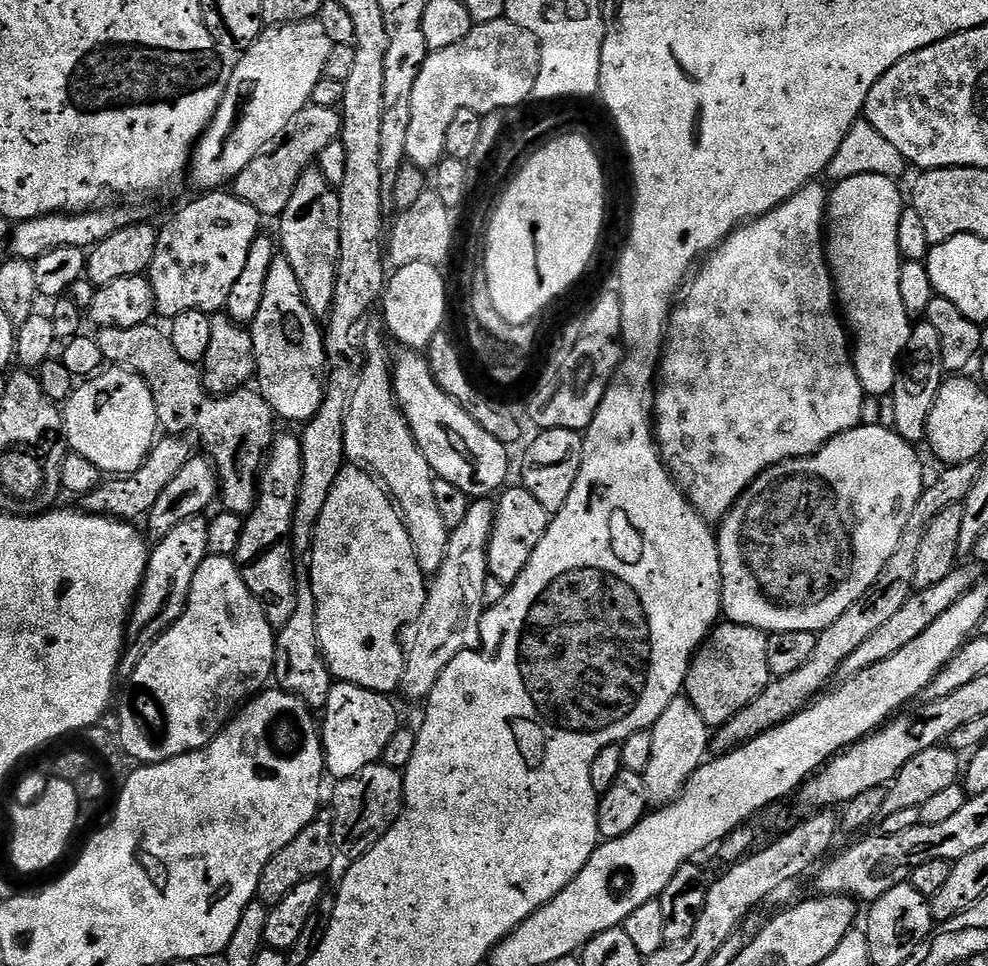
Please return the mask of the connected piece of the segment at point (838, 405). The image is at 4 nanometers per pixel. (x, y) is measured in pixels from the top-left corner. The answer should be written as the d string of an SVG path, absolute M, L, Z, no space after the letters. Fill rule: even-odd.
M820 182L807 184L774 210L740 225L699 265L698 271L683 289L678 303L671 309L664 350L660 357L658 383L654 388L656 447L660 449L660 459L664 461L665 468L675 480L676 487L692 503L696 513L713 526L719 525L724 515L734 506L734 502L738 502L740 495L769 468L781 464L783 460L813 456L838 434L861 425L862 402L866 393L856 373L854 352L850 347L850 336L846 331L845 321L838 311L832 272L828 268L826 255L826 213L829 195L829 189L824 189Z

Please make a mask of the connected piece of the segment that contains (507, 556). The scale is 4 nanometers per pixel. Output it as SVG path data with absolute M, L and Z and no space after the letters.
M523 486L512 487L505 487L495 501L496 517L488 543L488 575L509 586L515 582L518 574L522 574L522 570L526 570L526 562L530 562L538 542L542 542L550 519L549 512L542 510L538 498L534 498L530 490Z

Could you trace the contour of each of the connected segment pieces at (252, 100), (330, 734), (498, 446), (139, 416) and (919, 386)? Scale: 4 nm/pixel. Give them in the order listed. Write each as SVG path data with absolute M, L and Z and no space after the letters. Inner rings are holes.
M319 19L298 20L293 24L278 24L265 27L260 37L243 49L237 59L236 69L230 78L230 86L226 86L226 94L222 94L222 102L218 102L218 110L209 122L208 129L200 135L192 150L190 173L192 180L200 190L220 190L231 185L254 158L275 145L292 128L292 120L310 103L314 94L314 86L324 77L326 58L332 49L332 39L326 32L326 26Z
M333 683L330 698L322 709L322 739L324 741L324 767L333 781L339 782L358 774L366 766L383 757L390 738L394 738L402 720L396 717L396 708L383 692L366 690L362 686Z
M404 350L401 353L400 357L395 357L392 365L392 393L396 395L396 405L406 418L426 462L430 462L433 473L439 479L454 482L454 486L458 486L458 490L465 492L469 498L488 498L499 493L509 483L509 449L502 442L498 442L494 434L482 430L482 426L478 426L478 422L474 422L474 418L470 418L470 414L466 414L466 410L462 410L462 406L454 402L454 398L450 398L450 394L440 389L432 367L419 351Z
M115 366L81 384L84 385L73 391L62 408L69 449L82 458L90 458L90 462L104 474L127 474L138 470L158 439L150 386L136 372Z
M927 322L917 323L910 334L910 342L900 361L896 381L890 393L895 409L894 431L913 446L927 437L930 410L934 410L934 398L938 398L938 390L945 379L942 338L938 338L938 330L934 330L934 326Z

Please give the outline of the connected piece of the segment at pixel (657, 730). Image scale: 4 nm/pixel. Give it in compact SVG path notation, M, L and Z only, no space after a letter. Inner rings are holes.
M677 698L666 706L666 710L662 710L662 718L658 718L650 731L654 738L650 749L650 766L646 766L642 775L651 803L663 806L675 802L682 795L694 770L705 763L710 752L710 729L702 714L694 710L687 698Z

